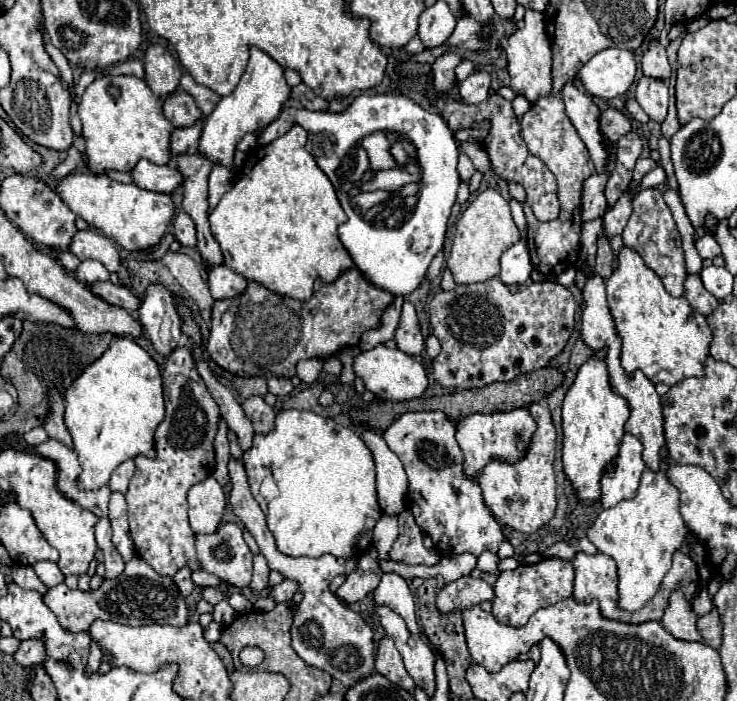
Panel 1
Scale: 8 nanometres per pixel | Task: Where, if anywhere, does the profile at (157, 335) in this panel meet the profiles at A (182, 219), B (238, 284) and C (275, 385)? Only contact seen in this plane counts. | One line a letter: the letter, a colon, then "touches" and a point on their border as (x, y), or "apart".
A: apart
B: apart
C: apart

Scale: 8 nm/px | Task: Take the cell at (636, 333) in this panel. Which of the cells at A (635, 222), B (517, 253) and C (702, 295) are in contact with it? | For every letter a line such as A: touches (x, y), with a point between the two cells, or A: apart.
A: touches (652, 271)
B: apart
C: touches (693, 307)

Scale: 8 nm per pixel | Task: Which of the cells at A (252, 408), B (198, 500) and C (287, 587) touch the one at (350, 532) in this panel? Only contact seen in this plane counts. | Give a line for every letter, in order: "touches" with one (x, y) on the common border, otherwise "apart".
A: touches (272, 426)
B: apart
C: apart

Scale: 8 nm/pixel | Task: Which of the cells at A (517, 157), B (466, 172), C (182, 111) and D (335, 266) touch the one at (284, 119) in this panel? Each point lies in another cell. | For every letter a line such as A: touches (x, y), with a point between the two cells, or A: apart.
A: touches (449, 127)
B: touches (457, 166)
C: apart
D: touches (328, 179)

